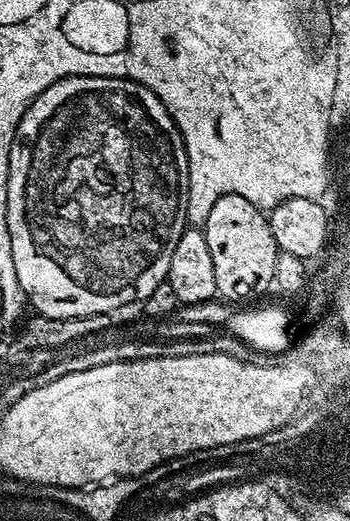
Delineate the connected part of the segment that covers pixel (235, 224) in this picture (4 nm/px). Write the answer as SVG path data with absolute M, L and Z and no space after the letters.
M238 194L220 196L218 202L214 202L214 210L210 210L210 218L206 218L202 227L206 246L210 246L210 258L214 258L214 282L217 293L234 286L238 278L244 280L248 266L256 268L256 276L260 276L262 280L274 278L278 249L274 242L274 234L268 225L268 216L261 209L246 202L246 198Z

